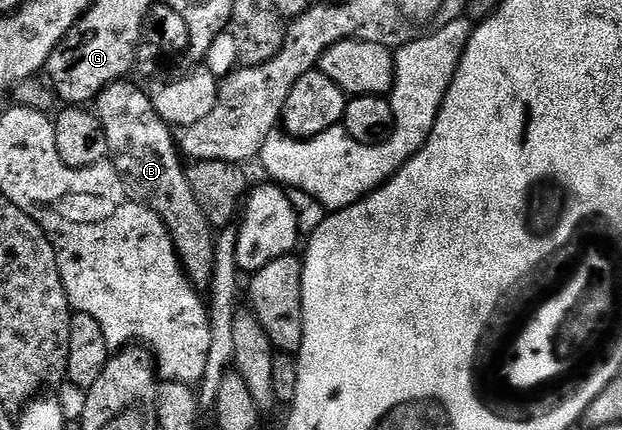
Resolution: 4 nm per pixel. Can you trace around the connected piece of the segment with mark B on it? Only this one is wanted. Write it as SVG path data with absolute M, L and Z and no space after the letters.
M132 81L110 83L108 87L93 100L93 110L98 115L101 125L105 129L105 141L109 141L107 154L110 162L114 163L119 176L127 184L127 190L140 203L144 203L167 226L169 237L173 241L176 253L179 254L179 264L187 274L187 280L194 283L196 288L210 288L215 264L216 232L210 221L205 217L201 205L197 205L197 197L193 197L193 189L189 185L187 167L180 152L176 136L170 123L166 123L157 113L155 100L150 94L146 95L137 84Z

